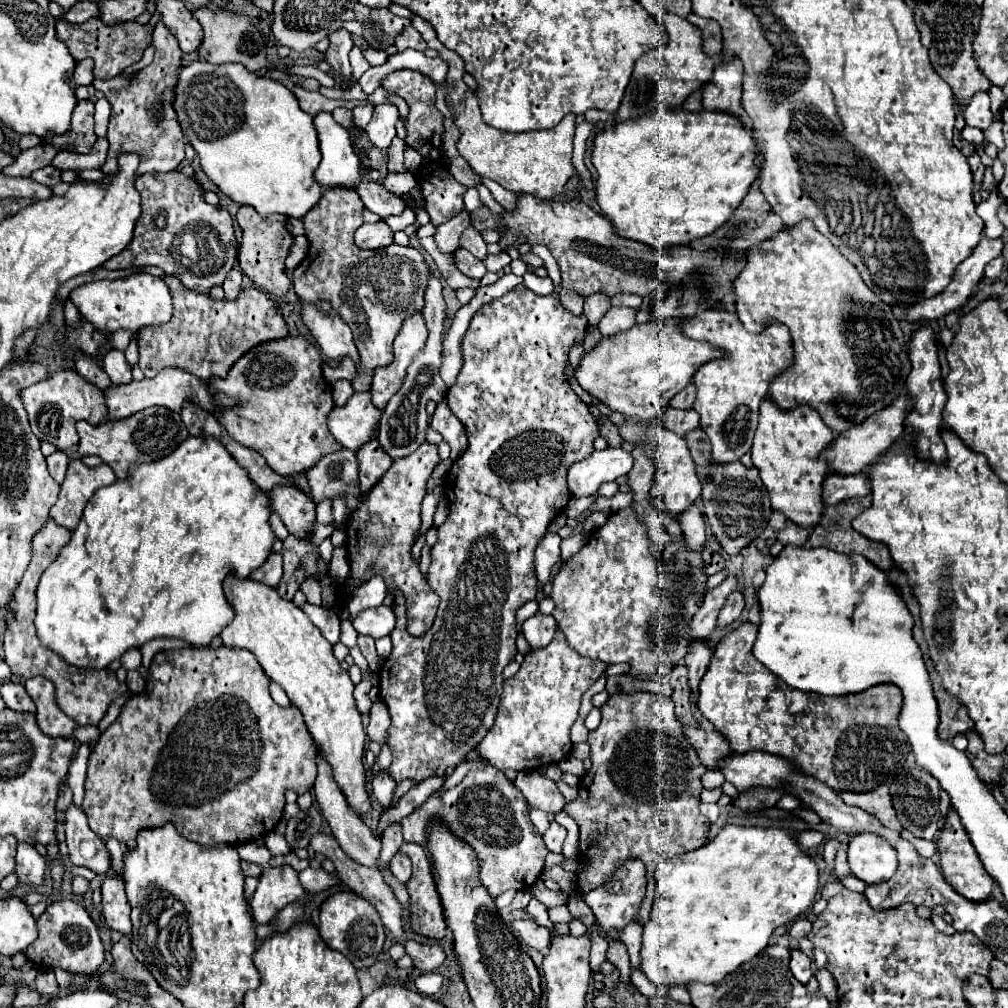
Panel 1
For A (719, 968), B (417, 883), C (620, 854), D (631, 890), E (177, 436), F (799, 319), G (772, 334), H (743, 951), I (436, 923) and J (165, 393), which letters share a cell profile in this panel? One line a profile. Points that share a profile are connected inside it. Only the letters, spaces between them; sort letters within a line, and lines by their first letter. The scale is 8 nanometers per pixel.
A H
B I
C
D
E
F
G
J

